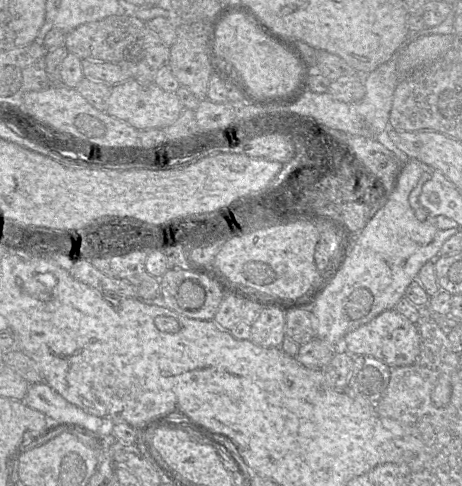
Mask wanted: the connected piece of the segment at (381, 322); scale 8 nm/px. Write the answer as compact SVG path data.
M396 309L385 310L368 323L347 333L342 339L341 347L352 356L370 355L388 366L411 365L416 361L420 351L418 326Z

